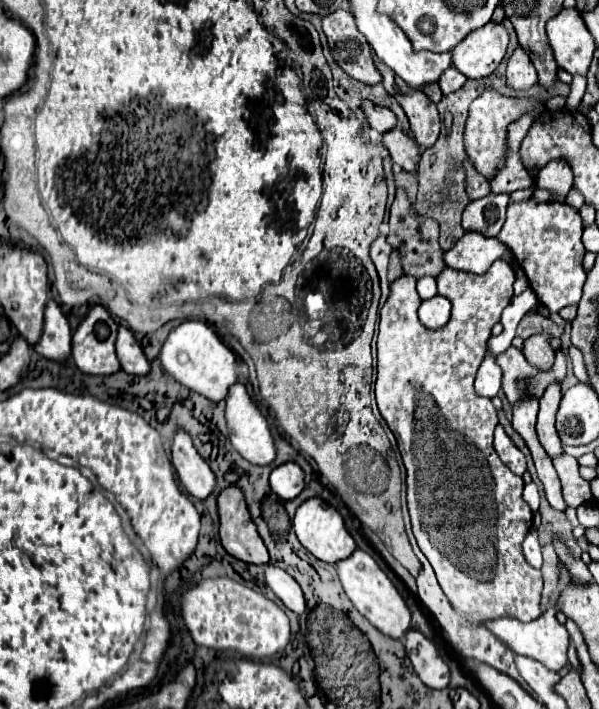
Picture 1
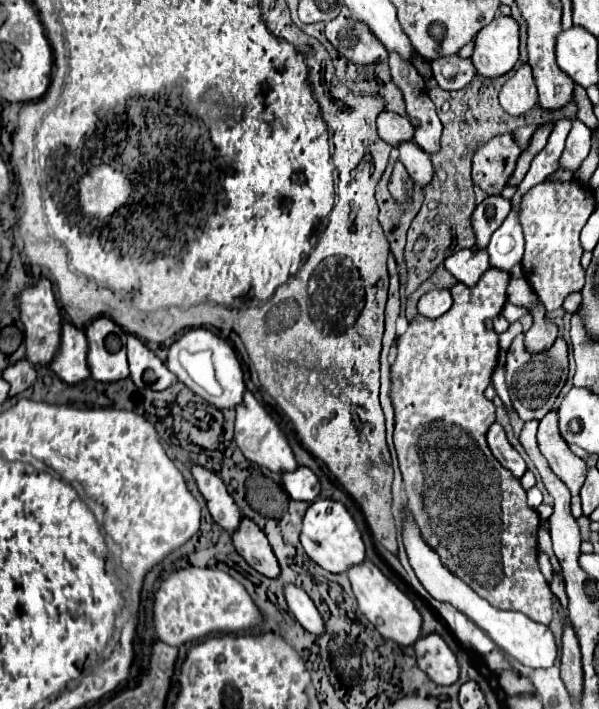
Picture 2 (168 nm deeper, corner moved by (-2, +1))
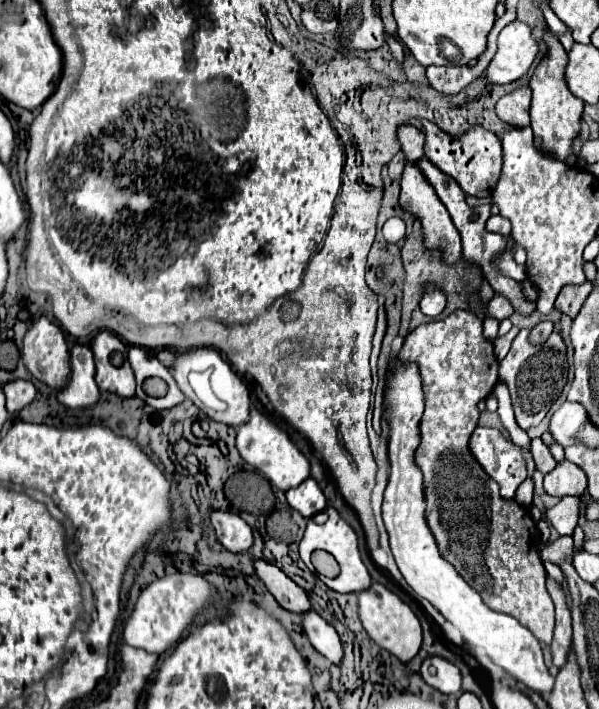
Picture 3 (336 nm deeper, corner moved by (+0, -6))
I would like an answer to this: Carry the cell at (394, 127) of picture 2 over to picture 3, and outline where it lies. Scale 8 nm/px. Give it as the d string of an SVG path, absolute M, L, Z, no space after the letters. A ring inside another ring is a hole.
M402 125L398 129L398 141L402 143L402 151L406 153L406 159L410 163L416 163L418 159L424 157L424 131L412 127L412 125Z

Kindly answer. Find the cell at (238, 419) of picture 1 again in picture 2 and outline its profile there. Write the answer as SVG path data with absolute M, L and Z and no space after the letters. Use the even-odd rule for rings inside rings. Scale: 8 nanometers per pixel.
M246 392L244 400L240 406L236 406L236 426L234 426L234 440L238 444L238 448L242 450L242 454L250 460L256 462L258 466L264 466L276 474L286 472L286 470L296 470L296 460L292 454L292 448L286 440L286 436L282 434L282 430L278 428L278 424L274 422L274 418L260 406L260 402Z

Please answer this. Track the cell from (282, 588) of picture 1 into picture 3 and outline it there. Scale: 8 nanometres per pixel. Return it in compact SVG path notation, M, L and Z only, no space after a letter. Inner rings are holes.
M308 611L302 615L304 621L304 631L312 643L312 647L322 653L330 663L340 665L344 657L344 649L340 643L340 637L330 623L326 623L316 611Z

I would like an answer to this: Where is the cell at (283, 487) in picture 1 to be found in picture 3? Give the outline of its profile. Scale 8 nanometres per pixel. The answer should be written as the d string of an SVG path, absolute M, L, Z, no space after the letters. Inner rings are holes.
M308 477L306 483L302 483L302 487L294 487L290 491L286 491L286 499L288 499L290 507L296 509L306 519L310 519L316 513L326 509L326 497L312 477Z

